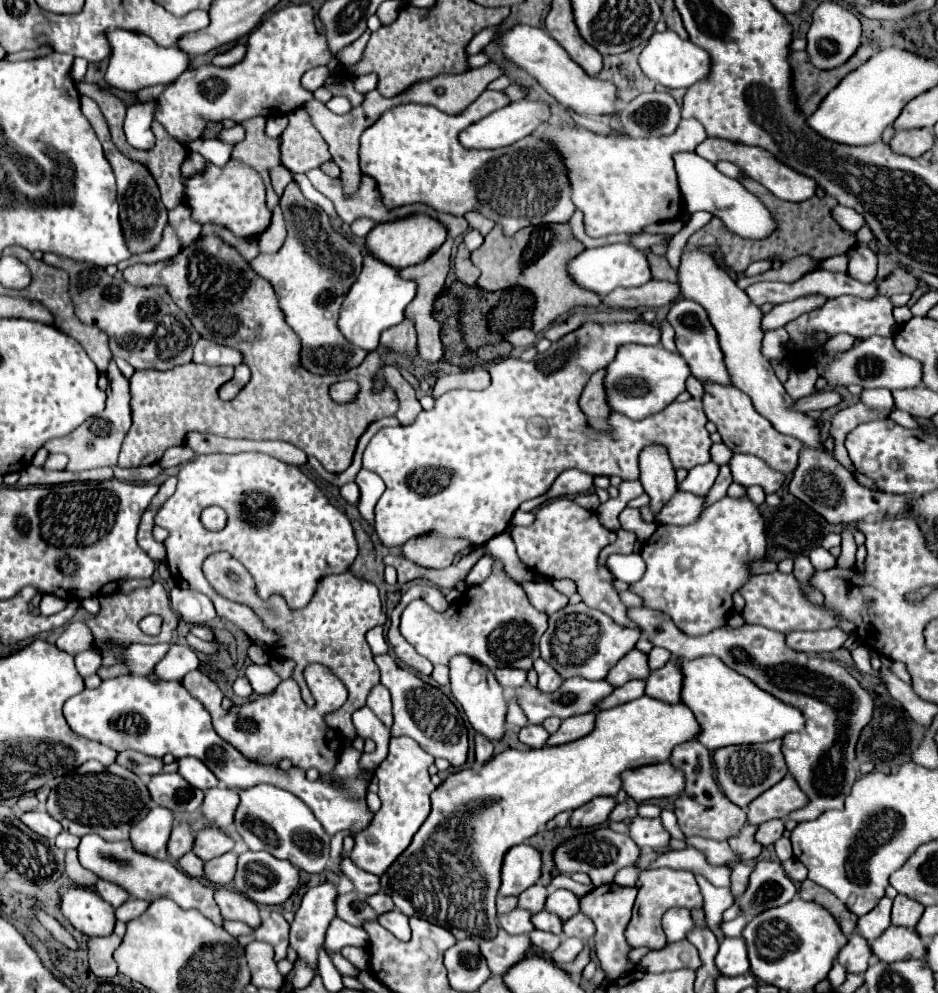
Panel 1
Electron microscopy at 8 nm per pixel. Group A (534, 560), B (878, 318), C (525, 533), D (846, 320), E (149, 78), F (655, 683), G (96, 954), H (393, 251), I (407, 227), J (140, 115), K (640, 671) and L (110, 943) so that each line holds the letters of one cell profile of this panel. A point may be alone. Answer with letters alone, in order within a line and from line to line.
A C
B D
E
F
G L
H I
J
K

